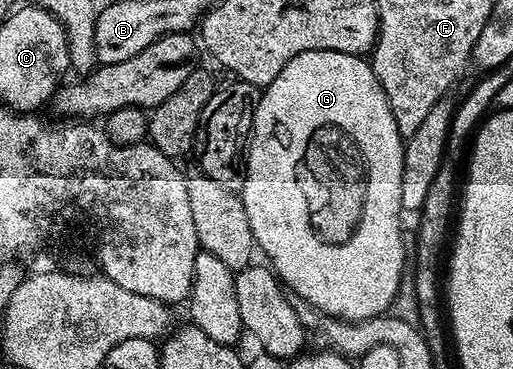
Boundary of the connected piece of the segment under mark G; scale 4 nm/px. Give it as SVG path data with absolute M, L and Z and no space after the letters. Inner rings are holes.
M307 51L298 57L294 57L282 69L282 73L278 73L278 77L274 77L274 81L270 81L268 86L259 92L256 100L256 112L252 118L252 133L246 148L246 170L244 172L244 185L242 188L242 198L246 205L246 217L250 217L250 229L256 238L257 248L262 252L273 271L276 272L277 279L288 291L298 293L298 297L302 297L306 301L310 301L312 307L317 307L324 315L333 315L339 319L344 319L348 323L360 323L363 319L373 319L376 315L385 314L395 304L396 293L400 290L400 281L405 278L404 271L404 235L400 232L400 215L404 211L402 205L402 165L404 164L404 145L405 136L400 134L398 125L394 121L394 113L390 113L390 105L386 101L386 93L382 89L382 85L378 81L378 77L374 77L372 72L372 64L367 58L359 55L347 55L346 53L338 53L337 51Z

